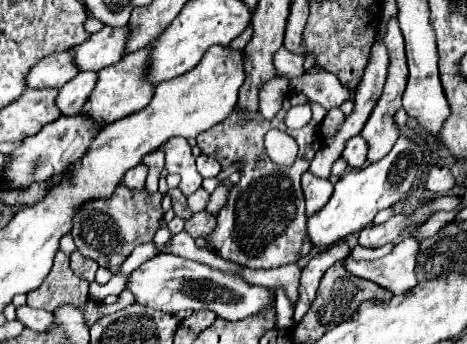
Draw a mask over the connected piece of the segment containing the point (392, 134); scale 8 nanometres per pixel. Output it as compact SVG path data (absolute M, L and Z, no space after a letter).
M392 19L392 21L386 25L384 45L386 45L388 57L390 57L384 93L382 93L382 97L380 97L380 101L376 103L376 107L374 107L368 123L364 125L364 129L362 129L362 133L360 133L360 135L366 139L366 143L368 143L368 161L370 161L370 163L376 163L376 161L380 161L384 155L388 155L390 149L394 147L396 139L398 139L398 127L396 127L396 123L394 123L394 113L396 113L396 109L402 107L402 93L404 93L406 81L408 81L408 67L406 67L406 55L404 55L404 37L402 37L402 31L400 31L400 25L398 25L396 19Z

